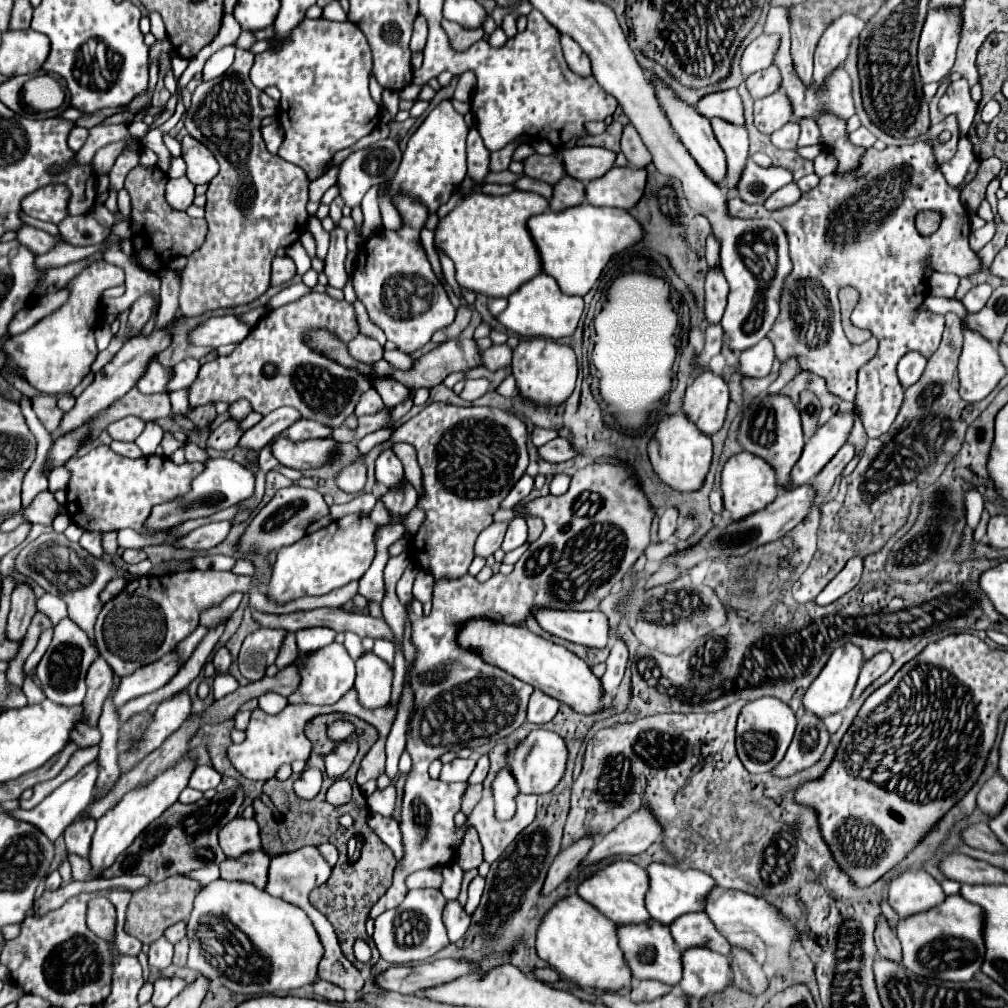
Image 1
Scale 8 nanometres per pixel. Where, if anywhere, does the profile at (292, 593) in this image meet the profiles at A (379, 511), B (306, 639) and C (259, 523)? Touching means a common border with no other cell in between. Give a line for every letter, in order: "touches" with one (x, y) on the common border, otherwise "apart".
A: touches (373, 520)
B: apart
C: touches (292, 543)

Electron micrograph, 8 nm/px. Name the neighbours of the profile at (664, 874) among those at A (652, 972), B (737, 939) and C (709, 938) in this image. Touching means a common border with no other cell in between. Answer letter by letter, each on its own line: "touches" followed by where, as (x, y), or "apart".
A: touches (659, 922)
B: touches (705, 897)
C: touches (686, 913)

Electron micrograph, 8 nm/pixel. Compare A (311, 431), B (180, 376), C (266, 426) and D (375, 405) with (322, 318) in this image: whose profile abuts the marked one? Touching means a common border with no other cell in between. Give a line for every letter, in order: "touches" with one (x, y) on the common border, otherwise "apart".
A: touches (318, 421)
B: touches (195, 378)
C: touches (282, 407)
D: touches (358, 399)

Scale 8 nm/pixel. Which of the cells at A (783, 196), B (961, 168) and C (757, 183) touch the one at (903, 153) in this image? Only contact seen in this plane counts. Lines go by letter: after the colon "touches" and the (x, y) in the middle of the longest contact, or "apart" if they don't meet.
A: touches (782, 207)
B: touches (946, 179)
C: touches (746, 201)

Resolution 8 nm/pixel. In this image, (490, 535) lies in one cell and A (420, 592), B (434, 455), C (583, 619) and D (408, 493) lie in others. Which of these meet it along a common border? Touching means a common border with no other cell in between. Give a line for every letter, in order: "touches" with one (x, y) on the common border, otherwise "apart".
A: apart
B: touches (477, 538)
C: apart
D: apart

